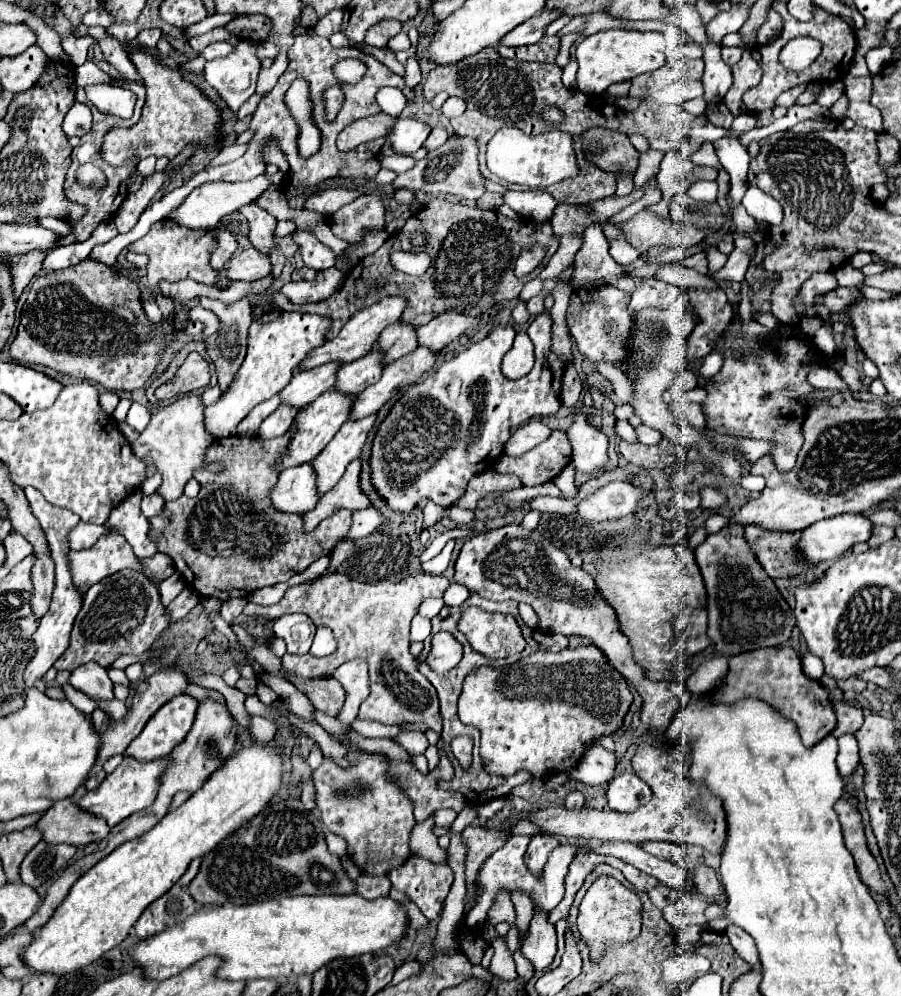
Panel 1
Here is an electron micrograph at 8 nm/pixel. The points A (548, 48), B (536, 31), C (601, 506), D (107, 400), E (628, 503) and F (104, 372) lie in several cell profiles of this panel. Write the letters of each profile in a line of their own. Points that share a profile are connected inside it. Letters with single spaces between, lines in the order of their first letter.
A
B
C E
D
F

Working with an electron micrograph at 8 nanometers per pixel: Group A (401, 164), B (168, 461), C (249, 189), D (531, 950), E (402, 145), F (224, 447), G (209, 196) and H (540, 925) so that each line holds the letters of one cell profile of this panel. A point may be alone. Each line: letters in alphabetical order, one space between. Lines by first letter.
A
B
C G
D H
E
F

